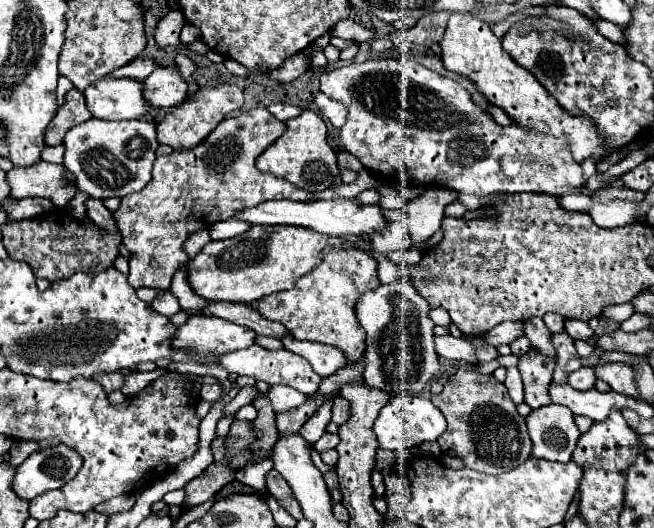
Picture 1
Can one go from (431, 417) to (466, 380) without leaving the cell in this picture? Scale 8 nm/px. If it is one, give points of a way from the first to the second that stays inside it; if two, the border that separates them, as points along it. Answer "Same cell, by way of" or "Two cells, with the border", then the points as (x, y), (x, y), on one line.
Two cells, with the border (430, 399), (440, 409), (447, 421), (446, 430), (438, 437), (437, 441)

